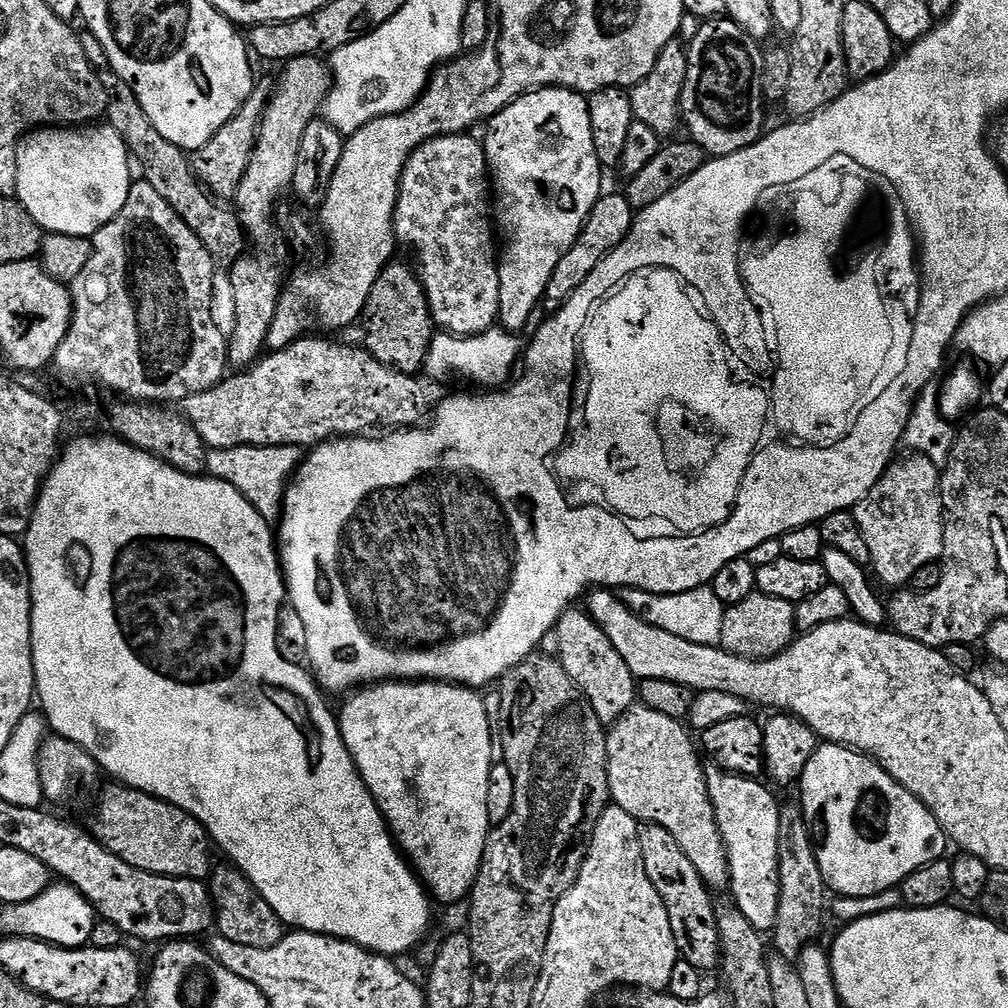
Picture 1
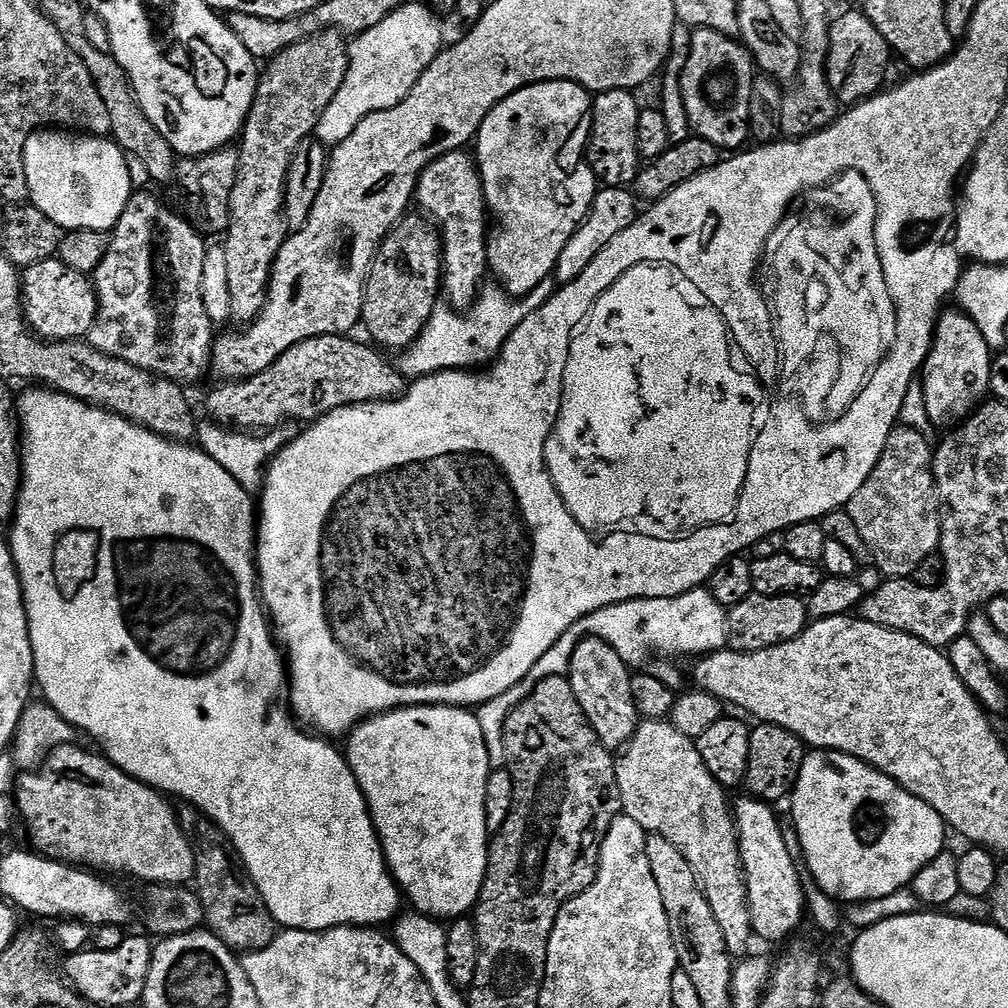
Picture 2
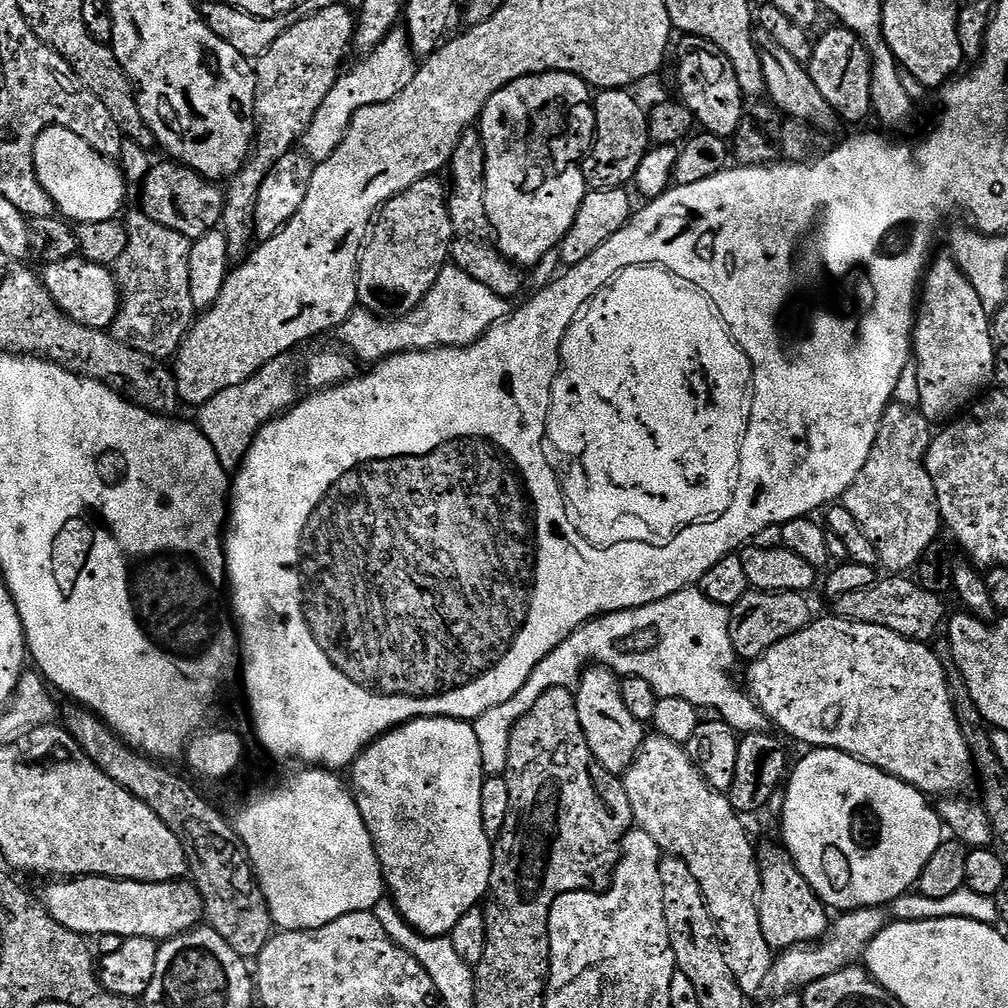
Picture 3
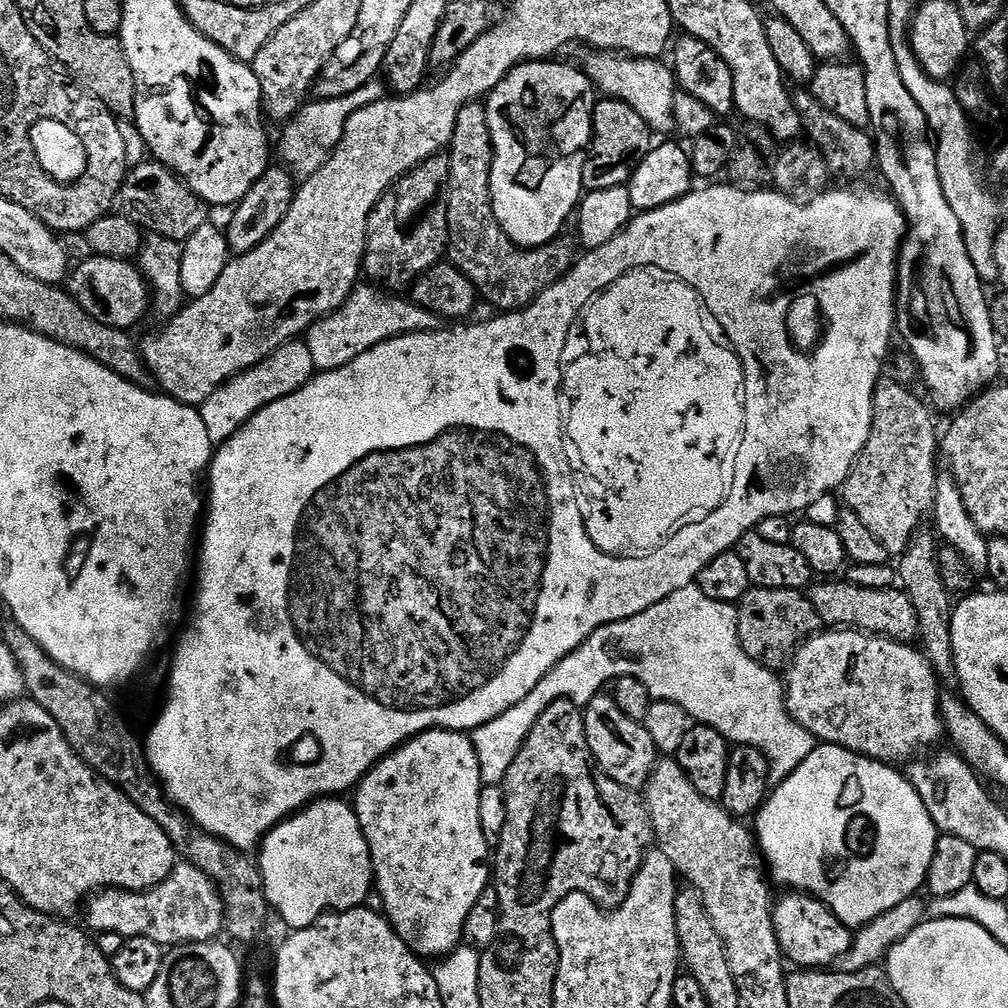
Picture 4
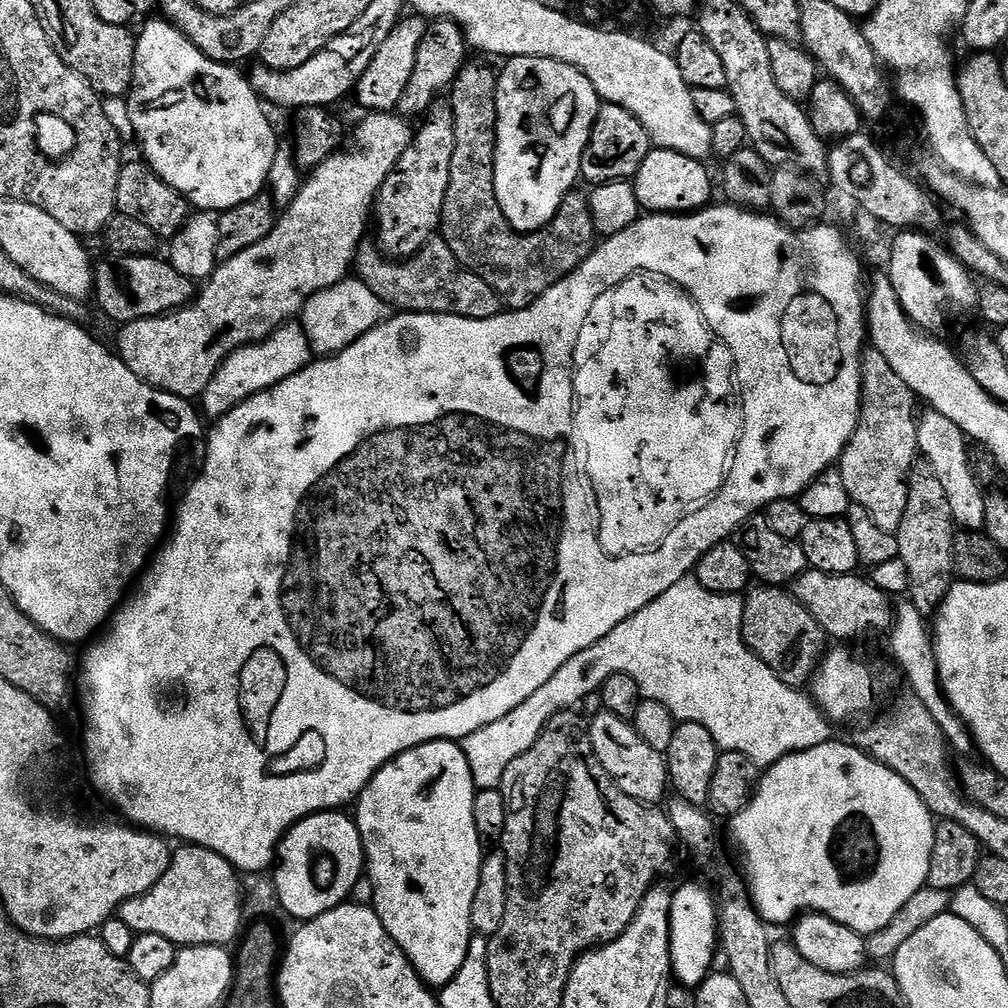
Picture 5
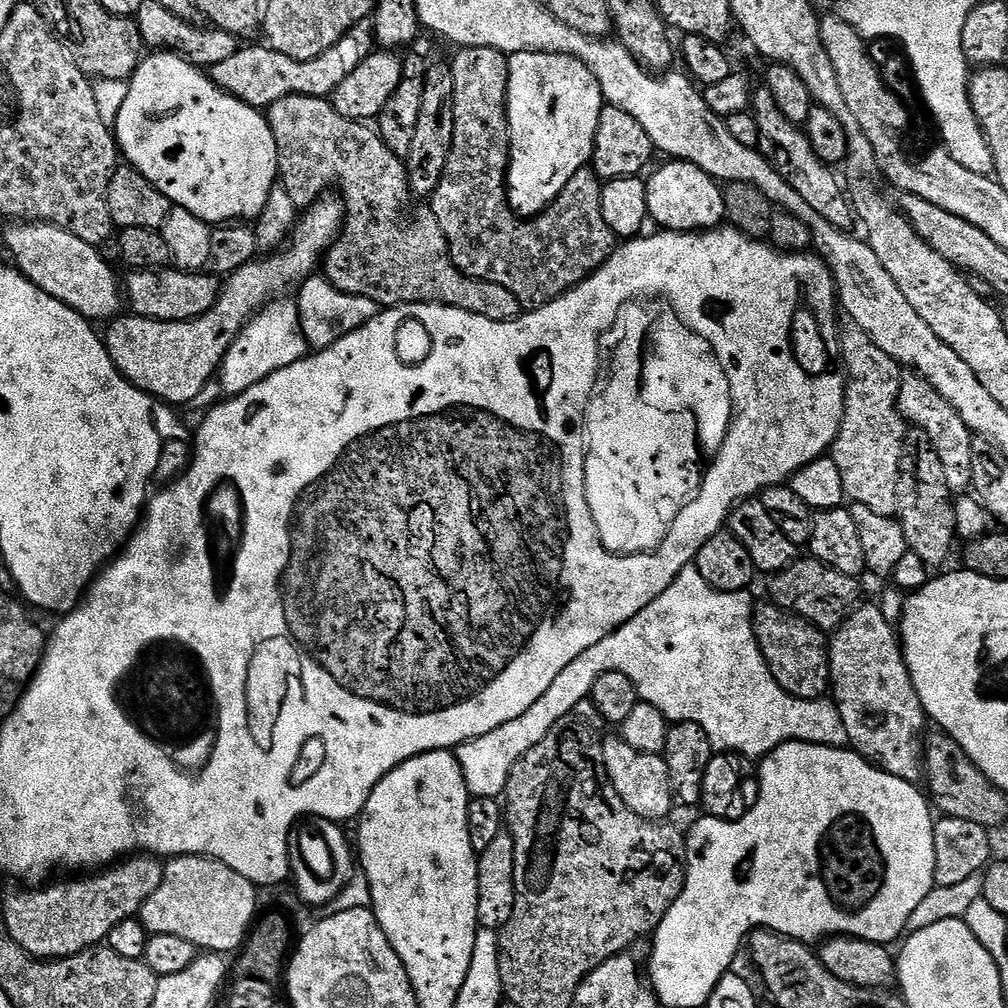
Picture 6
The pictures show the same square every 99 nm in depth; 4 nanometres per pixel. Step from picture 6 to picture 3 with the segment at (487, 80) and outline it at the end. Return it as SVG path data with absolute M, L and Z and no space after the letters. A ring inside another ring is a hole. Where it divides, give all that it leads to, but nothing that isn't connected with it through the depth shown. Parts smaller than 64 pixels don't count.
M475 127L467 128L450 161L452 184L450 180L448 209L452 219L451 259L463 272L490 286L490 290L494 290L499 296L515 298L520 292L520 276L516 273L519 271L517 265L500 253L500 245L496 243L496 232L486 214L485 170L486 154L480 133Z

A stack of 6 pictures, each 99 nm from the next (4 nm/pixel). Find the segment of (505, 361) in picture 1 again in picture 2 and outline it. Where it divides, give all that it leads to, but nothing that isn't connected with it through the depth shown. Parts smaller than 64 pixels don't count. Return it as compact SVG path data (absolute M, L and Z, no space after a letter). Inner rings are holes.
M549 278L538 282L530 294L513 298L503 287L481 287L476 303L471 308L460 311L447 303L440 302L430 314L430 322L422 330L419 338L395 357L396 371L405 378L419 378L430 372L445 370L480 370L491 365L500 354L500 347L507 342L510 334L534 314L534 310L542 310L558 287L555 279Z

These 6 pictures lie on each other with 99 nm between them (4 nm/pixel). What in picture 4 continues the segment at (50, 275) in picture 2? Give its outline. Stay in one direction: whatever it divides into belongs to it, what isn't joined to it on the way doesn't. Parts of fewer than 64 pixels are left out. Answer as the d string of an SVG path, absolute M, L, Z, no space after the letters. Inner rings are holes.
M94 255L71 269L66 290L98 323L125 330L132 327L150 312L150 285L144 273L131 260L115 260Z

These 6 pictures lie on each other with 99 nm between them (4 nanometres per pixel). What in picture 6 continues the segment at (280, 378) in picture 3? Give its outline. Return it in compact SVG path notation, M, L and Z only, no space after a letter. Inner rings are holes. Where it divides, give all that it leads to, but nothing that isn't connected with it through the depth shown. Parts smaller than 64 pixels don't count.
M288 298L269 300L234 338L230 350L226 350L218 373L218 381L225 397L231 398L250 390L250 386L258 386L258 382L270 378L270 374L286 366L294 366L294 362L309 355L310 349L302 334L296 301L292 298L284 299Z

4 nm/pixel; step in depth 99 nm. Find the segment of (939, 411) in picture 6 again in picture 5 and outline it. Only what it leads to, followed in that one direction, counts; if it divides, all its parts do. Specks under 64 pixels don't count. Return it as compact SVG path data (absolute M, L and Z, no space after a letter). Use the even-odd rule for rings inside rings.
M924 410L919 413L916 429L918 430L919 455L923 463L934 470L942 490L946 493L946 502L950 504L950 514L961 529L969 532L979 532L986 522L986 502L984 501L985 489L980 489L976 476L972 473L972 458L968 454L970 441L964 435L964 431L950 418L942 418L942 414L931 410Z

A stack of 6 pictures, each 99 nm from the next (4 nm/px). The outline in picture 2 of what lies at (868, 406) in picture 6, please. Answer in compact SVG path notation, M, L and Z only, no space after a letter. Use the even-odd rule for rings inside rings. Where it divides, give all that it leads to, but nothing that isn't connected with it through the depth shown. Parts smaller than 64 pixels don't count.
M903 426L893 428L890 438L886 438L886 446L882 450L882 458L878 458L878 462L874 466L870 478L866 478L862 490L858 490L858 494L854 494L852 501L846 505L846 510L850 514L850 518L854 518L854 526L858 526L858 534L862 534L863 540L866 541L866 546L870 546L875 567L880 567L881 577L884 578L911 577L912 572L918 570L918 566L922 566L922 562L926 562L928 556L937 555L939 549L936 547L940 544L940 532L942 533L942 509L936 491L936 479L932 476L934 448L931 443L928 445L928 438L925 433L914 430L913 428L905 428Z

